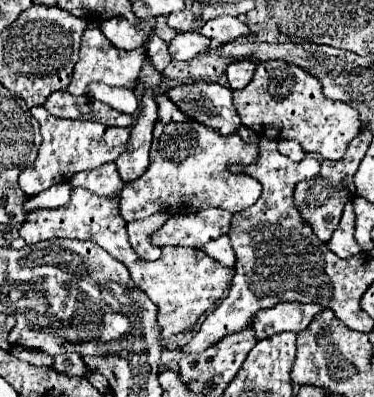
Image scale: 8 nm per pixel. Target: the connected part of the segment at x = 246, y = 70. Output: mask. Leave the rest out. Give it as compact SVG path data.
M238 61L238 63L230 63L226 67L226 79L228 79L228 87L230 89L242 89L244 85L250 83L252 73L254 73L256 65L252 61Z

